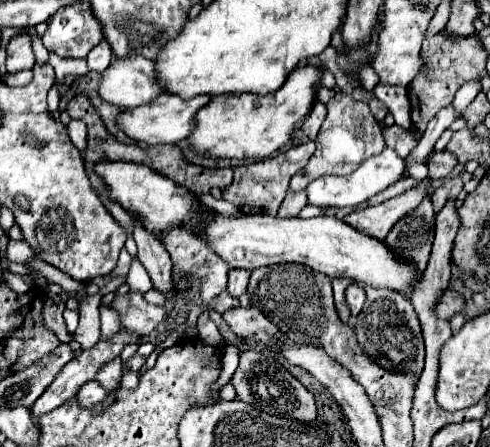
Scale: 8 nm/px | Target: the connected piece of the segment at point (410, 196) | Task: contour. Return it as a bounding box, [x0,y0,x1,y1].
[344,177,432,239]

